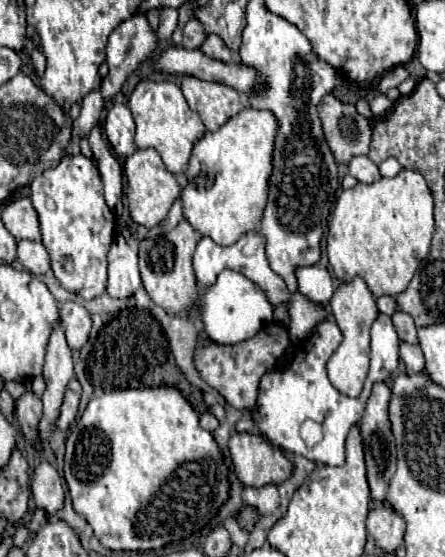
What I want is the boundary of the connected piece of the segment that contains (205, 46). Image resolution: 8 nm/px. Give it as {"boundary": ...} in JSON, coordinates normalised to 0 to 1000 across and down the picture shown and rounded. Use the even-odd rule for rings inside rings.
{"boundary":[[[463,65],[463,72],[454,75],[449,90],[463,97],[463,101],[476,101],[485,108],[521,108],[521,93],[512,90],[512,83],[490,68],[490,65]]]}

